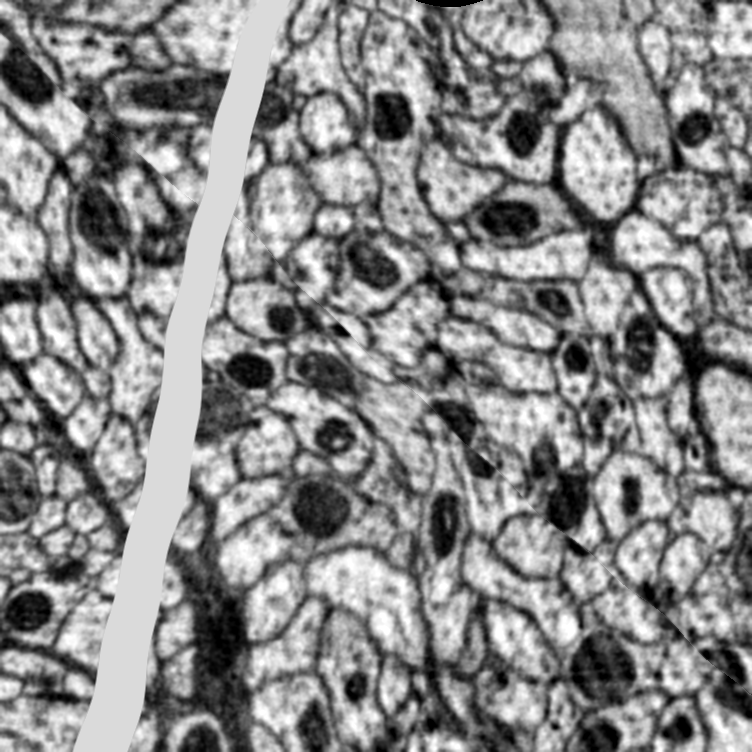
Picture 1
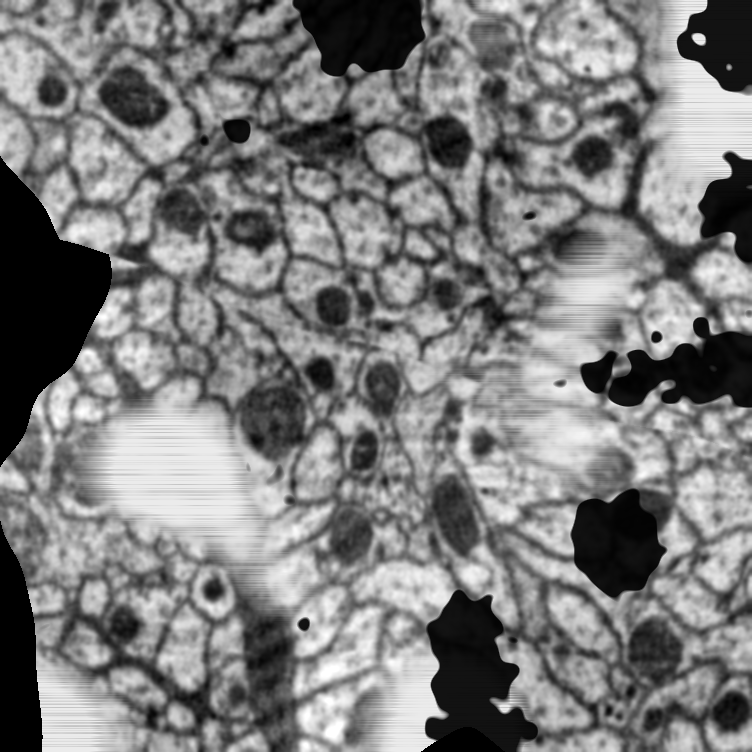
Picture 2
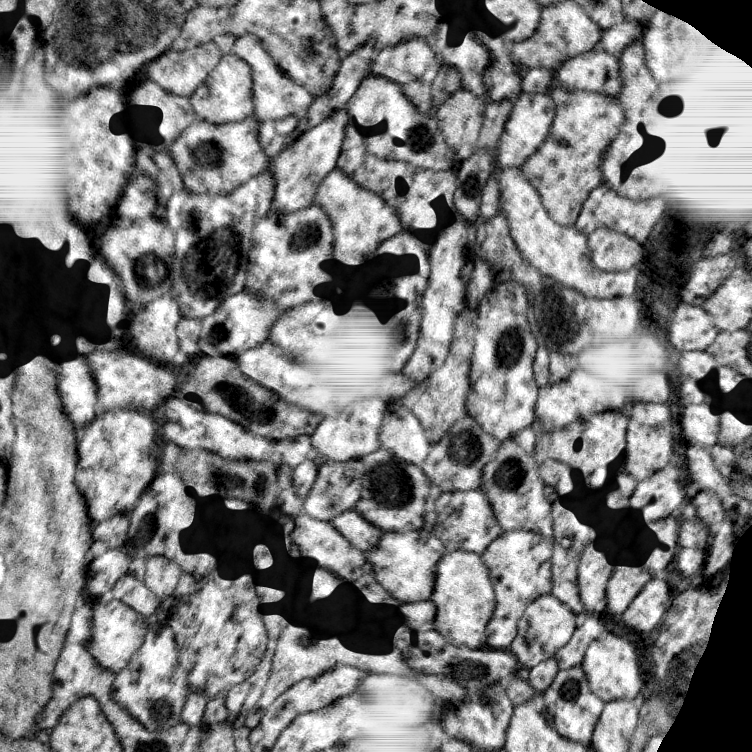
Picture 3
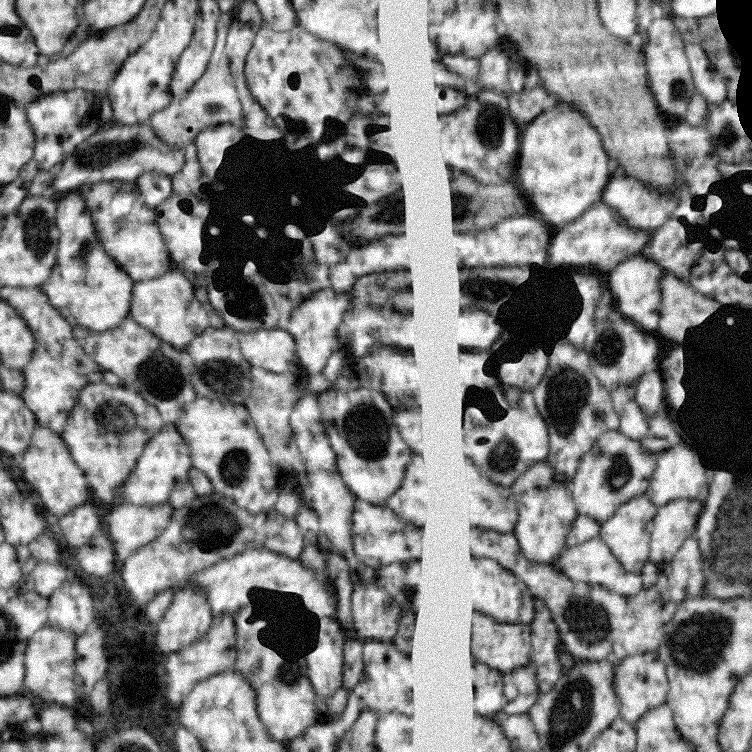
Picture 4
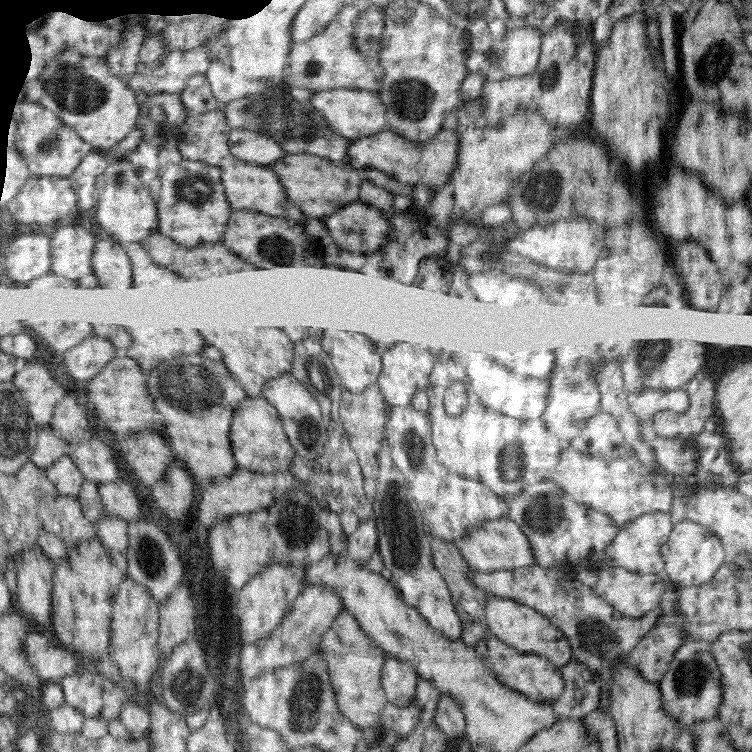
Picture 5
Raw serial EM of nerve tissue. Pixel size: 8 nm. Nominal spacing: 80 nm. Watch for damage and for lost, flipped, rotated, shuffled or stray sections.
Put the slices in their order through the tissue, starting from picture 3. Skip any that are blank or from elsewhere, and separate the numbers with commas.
3, 4, 1, 2, 5

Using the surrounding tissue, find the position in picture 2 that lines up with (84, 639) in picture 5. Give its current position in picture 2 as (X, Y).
(138, 639)

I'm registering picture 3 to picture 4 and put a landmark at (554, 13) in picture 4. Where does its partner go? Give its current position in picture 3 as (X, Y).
(30, 601)

